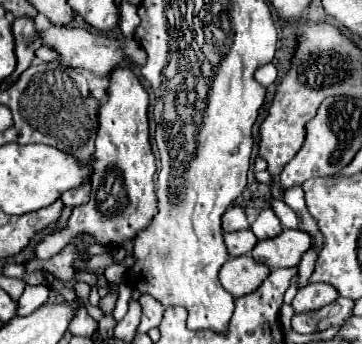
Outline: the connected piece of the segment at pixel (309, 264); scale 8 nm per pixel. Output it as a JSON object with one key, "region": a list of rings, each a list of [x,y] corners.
{"region":[[[308,249],[298,265],[298,289],[302,289],[304,285],[308,285],[308,279],[314,271],[314,263],[316,263],[316,253],[312,249]]]}

